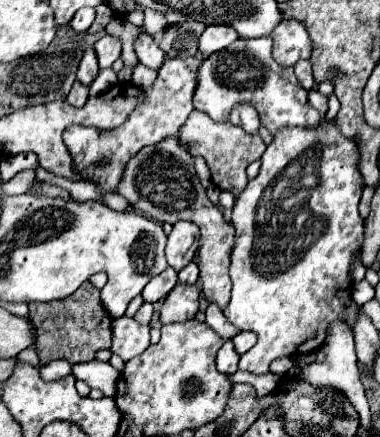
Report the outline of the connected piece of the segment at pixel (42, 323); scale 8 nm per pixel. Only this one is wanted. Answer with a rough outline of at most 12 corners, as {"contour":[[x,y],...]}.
{"contour":[[99,288],[29,304],[39,364],[111,346]]}

